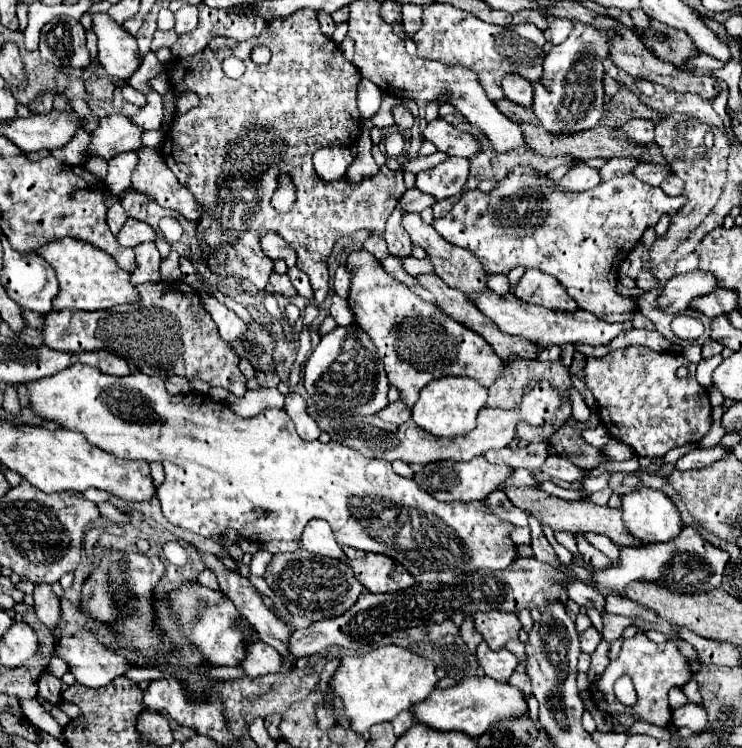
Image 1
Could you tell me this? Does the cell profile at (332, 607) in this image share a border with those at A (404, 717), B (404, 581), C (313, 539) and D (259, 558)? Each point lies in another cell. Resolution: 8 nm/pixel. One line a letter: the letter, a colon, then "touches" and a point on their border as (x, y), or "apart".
A: apart
B: touches (355, 575)
C: touches (322, 555)
D: touches (266, 566)

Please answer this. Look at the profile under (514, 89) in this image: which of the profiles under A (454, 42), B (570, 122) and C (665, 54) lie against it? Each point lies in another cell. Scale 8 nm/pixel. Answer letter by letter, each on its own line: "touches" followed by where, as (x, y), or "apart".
A: touches (518, 76)
B: touches (532, 95)
C: apart

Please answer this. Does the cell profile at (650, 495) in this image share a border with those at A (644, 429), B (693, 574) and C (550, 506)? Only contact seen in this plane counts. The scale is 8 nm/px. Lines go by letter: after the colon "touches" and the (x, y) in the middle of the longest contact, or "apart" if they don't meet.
A: apart
B: touches (666, 541)
C: touches (628, 529)

